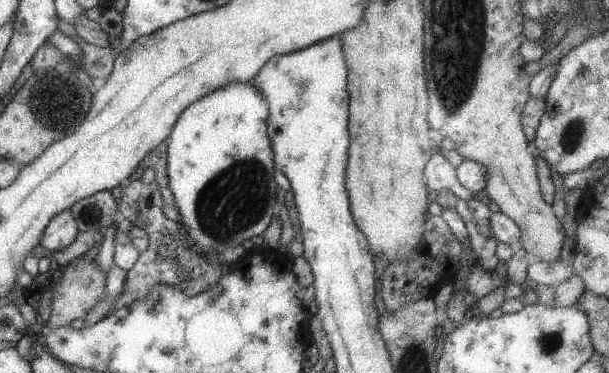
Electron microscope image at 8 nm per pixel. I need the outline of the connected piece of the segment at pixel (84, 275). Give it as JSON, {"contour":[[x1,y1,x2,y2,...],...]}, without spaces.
{"contour":[[94,253,86,255,77,257,70,262,70,266,61,268,61,277,54,286,54,302,51,302,51,308,53,308,50,314,51,320,49,320,51,326,64,327,76,318,84,319,105,292,106,274,103,274,95,264]]}

